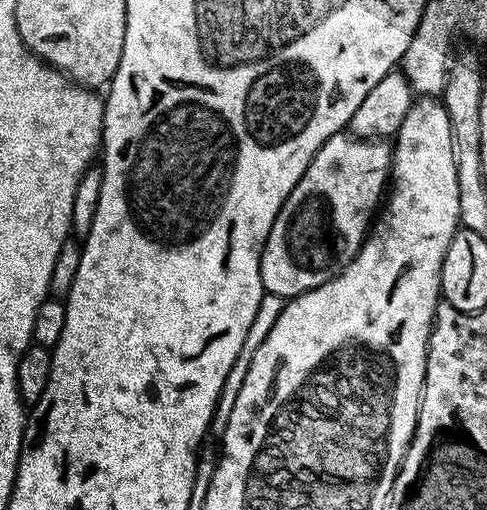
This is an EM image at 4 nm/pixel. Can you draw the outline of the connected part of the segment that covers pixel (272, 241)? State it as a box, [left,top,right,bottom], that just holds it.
[260,134,393,298]

